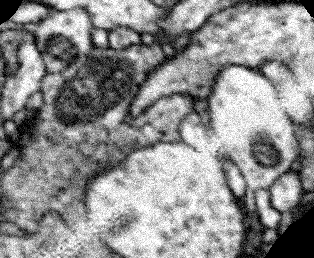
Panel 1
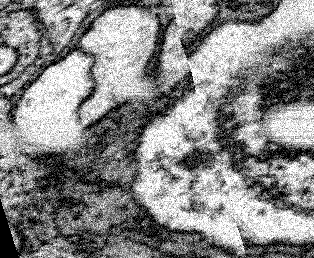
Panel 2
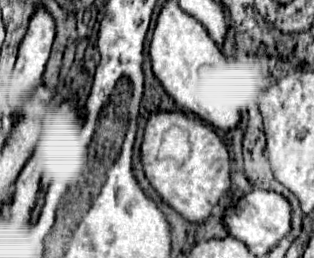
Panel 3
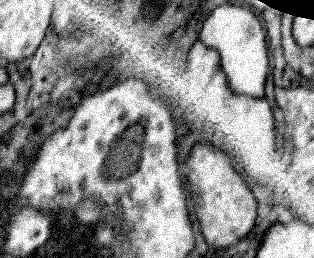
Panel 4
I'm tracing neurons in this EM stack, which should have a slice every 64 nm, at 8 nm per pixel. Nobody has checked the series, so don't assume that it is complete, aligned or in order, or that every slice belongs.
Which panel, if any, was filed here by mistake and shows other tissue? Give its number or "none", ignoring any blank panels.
1

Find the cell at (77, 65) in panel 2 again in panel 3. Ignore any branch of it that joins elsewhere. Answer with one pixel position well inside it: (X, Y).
(195, 2)

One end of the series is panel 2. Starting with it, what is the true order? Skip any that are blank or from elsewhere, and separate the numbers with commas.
2, 4, 3

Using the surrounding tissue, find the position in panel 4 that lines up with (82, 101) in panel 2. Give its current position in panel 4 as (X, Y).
(222, 80)

